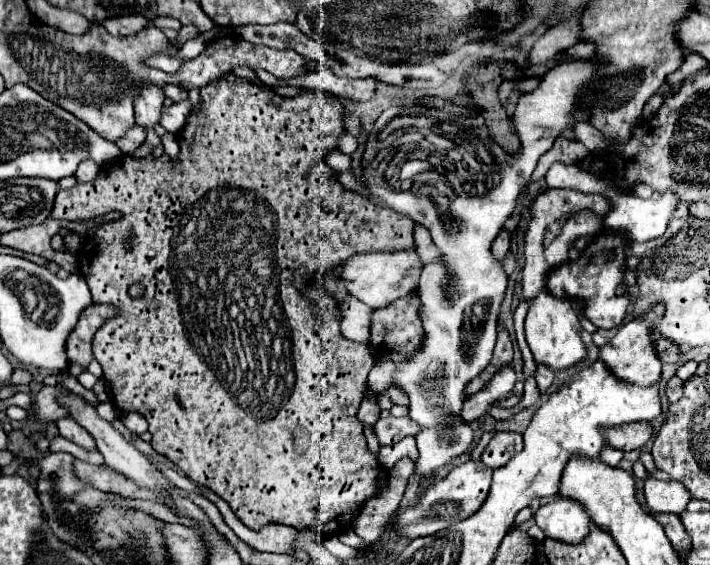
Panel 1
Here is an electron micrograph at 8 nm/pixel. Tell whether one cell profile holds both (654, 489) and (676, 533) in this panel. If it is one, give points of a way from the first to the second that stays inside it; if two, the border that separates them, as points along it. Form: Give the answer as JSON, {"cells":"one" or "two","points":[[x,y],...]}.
{"cells":"two","points":[[654,516],[663,513],[678,514]]}

